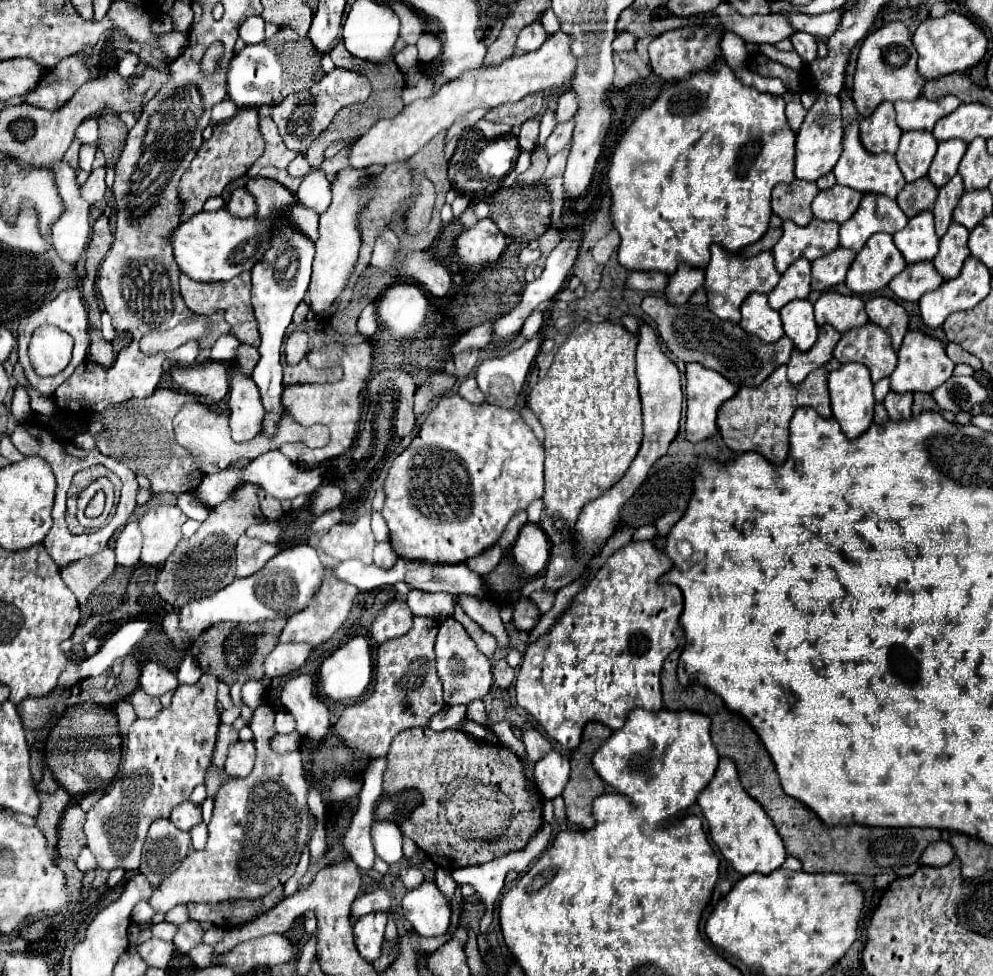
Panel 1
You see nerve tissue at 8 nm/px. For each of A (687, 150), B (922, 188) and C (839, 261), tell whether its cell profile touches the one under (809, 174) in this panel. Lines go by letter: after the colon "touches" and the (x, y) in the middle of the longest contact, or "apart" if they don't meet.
A: touches (794, 156)
B: apart
C: apart

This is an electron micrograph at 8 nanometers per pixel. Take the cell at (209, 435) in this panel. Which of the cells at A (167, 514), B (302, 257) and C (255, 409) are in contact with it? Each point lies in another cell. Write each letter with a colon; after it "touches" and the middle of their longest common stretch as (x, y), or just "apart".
A: apart
B: touches (277, 428)
C: touches (232, 437)

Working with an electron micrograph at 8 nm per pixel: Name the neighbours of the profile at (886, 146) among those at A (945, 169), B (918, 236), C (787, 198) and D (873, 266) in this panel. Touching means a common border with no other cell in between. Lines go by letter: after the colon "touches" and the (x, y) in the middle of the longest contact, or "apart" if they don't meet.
A: apart
B: apart
C: apart
D: apart

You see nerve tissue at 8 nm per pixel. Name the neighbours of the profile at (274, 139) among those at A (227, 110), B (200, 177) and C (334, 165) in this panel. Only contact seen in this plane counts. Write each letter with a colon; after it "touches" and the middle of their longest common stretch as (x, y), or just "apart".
A: apart
B: touches (263, 148)
C: apart

